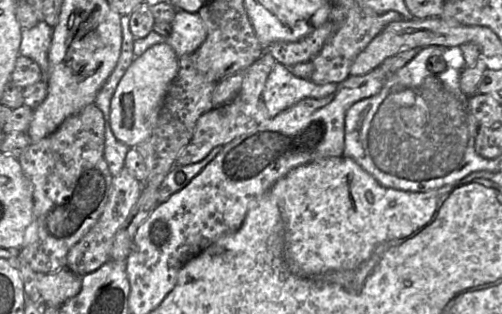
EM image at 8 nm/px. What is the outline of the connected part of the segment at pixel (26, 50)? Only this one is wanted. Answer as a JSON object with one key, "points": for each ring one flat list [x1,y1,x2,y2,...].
{"points":[[40,20,31,29,21,30,19,55,28,57,36,62,42,73,42,80,49,78,48,52,52,41,53,28,44,20]]}

